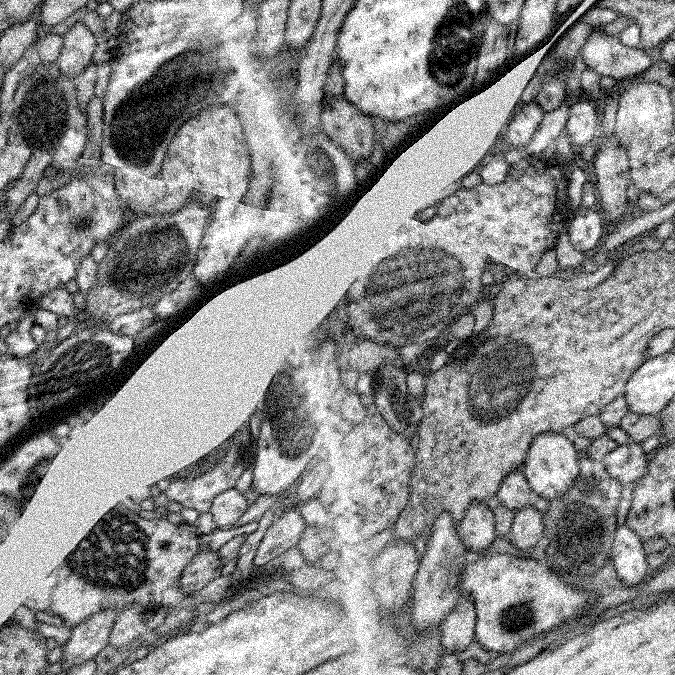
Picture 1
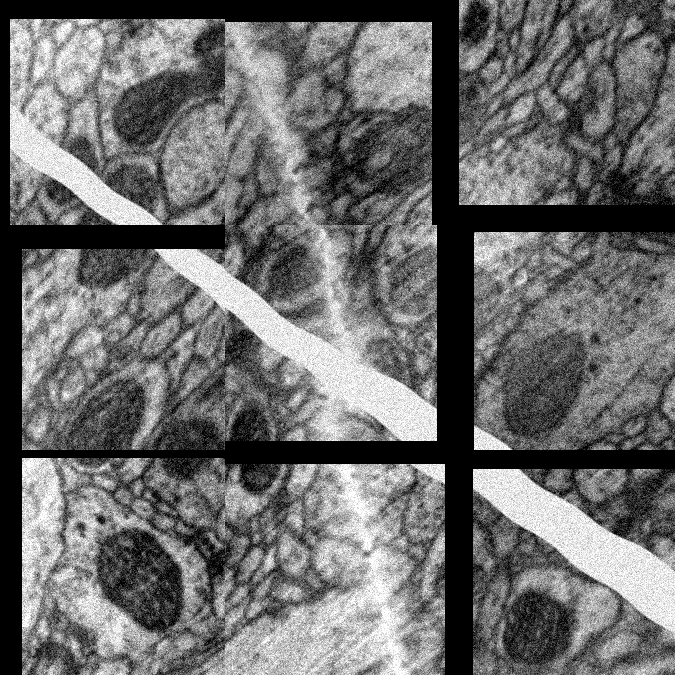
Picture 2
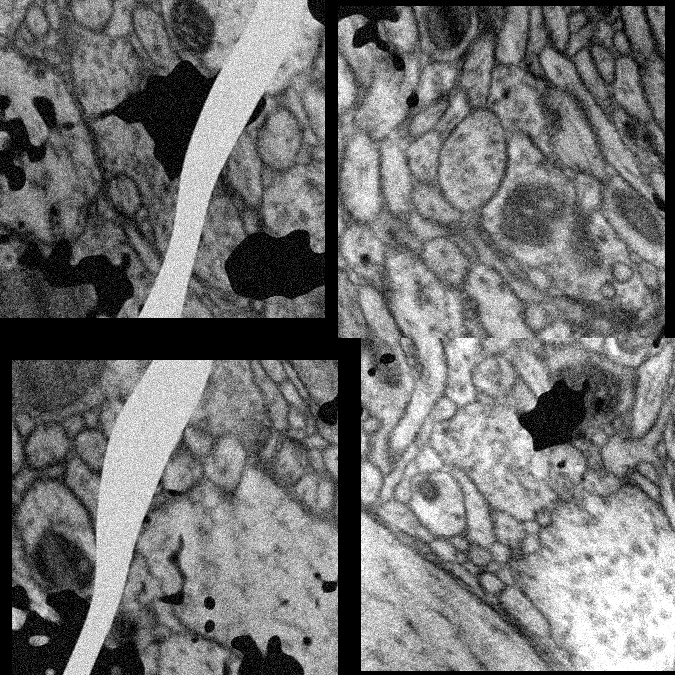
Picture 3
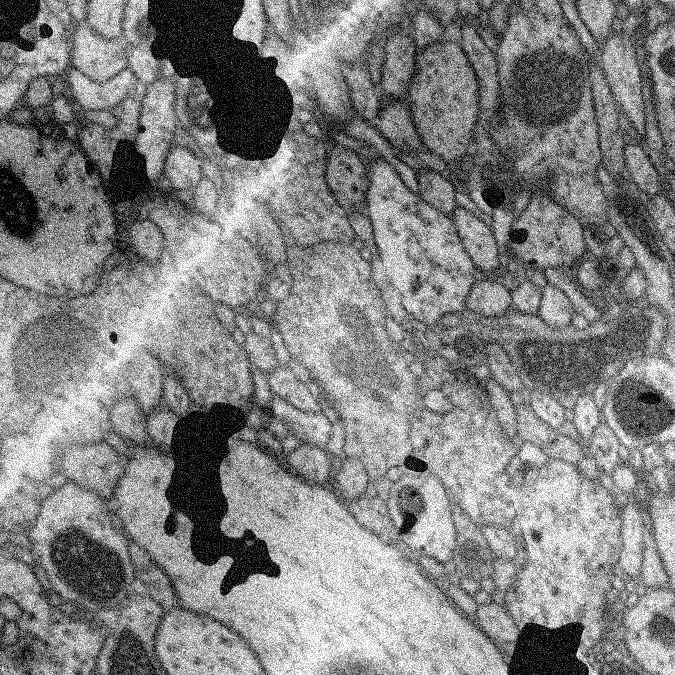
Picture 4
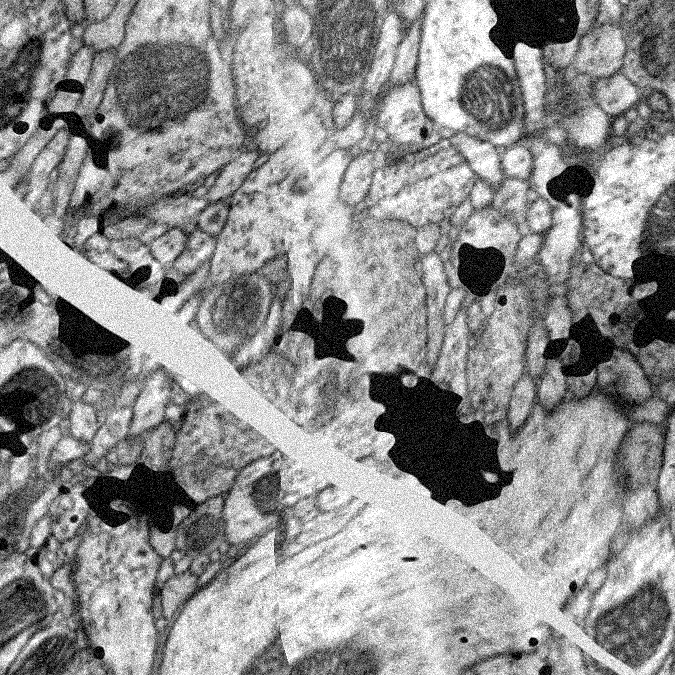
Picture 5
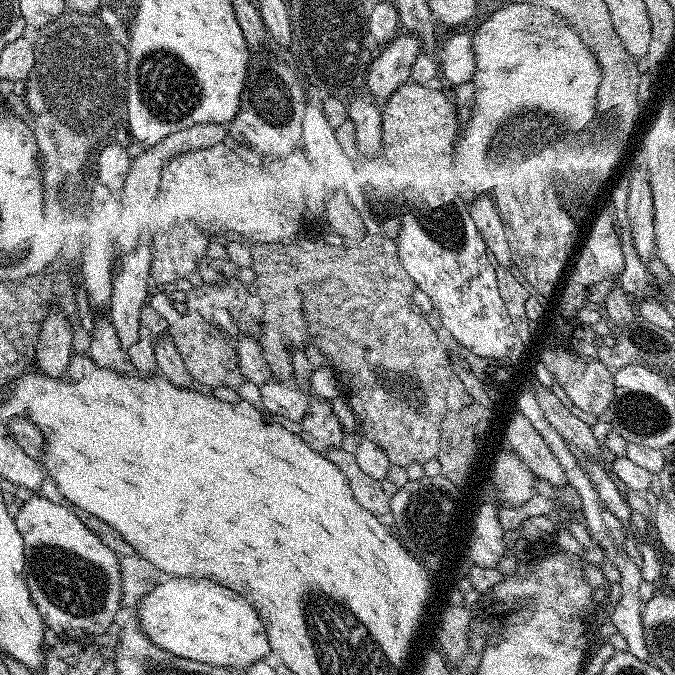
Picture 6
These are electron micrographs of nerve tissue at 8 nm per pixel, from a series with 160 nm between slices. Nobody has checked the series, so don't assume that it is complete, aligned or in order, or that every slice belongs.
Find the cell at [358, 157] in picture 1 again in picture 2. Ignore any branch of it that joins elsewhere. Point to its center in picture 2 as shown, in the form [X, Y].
[319, 107]

